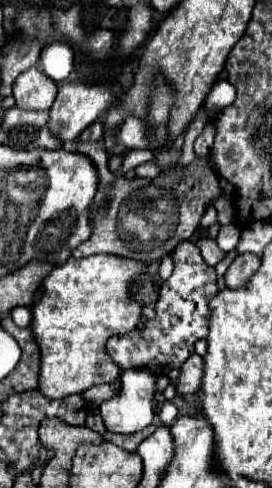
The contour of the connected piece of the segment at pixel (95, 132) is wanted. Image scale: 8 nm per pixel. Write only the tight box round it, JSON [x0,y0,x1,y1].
[79,120,103,142]

